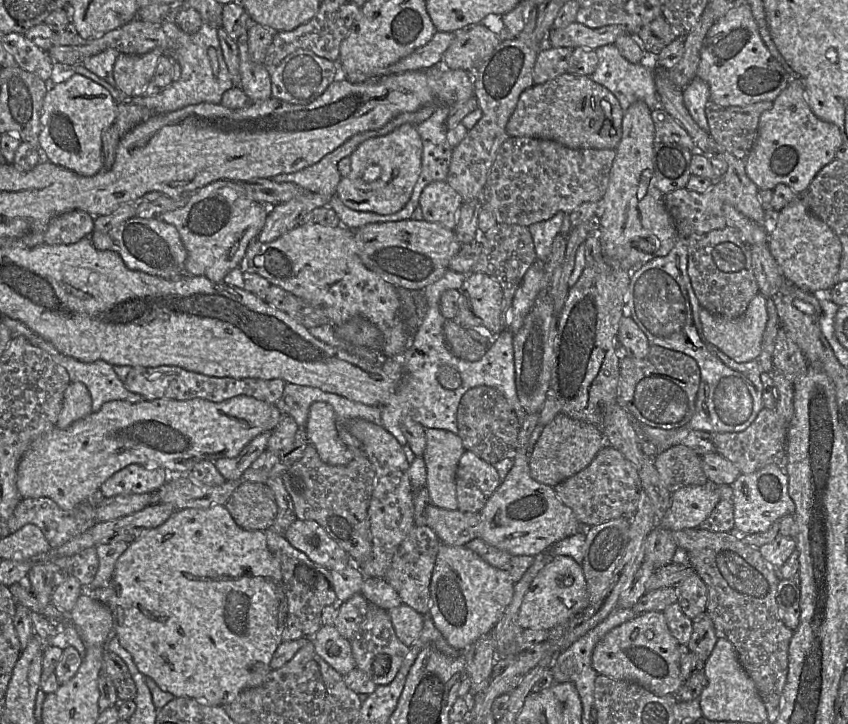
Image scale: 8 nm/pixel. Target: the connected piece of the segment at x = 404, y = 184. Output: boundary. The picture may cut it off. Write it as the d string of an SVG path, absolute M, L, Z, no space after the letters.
M405 123L393 132L362 142L350 155L351 171L341 178L336 195L350 209L390 215L409 201L422 166L423 144L416 126Z

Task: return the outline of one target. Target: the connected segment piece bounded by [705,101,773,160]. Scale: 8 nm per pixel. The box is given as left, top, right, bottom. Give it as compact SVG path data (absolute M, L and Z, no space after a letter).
M709 101L705 107L709 133L726 151L745 160L757 138L760 116L772 106L772 101L730 107Z

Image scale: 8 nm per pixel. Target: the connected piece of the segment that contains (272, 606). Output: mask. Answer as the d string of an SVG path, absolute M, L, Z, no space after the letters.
M225 505L210 508L185 508L175 513L162 525L132 542L115 564L111 579L111 596L107 604L114 618L114 630L120 644L133 657L138 670L152 678L159 688L175 697L190 697L209 706L224 706L247 688L260 685L271 672L270 663L278 646L288 613L288 603L279 561L270 552L266 535L261 530L240 527Z

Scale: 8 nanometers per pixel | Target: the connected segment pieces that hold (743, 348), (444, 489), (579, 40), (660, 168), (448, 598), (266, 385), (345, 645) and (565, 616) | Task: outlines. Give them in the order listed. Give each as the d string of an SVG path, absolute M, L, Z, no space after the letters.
M758 293L749 302L745 313L735 319L725 319L701 308L699 320L708 342L737 363L749 362L757 359L762 350L762 338L768 321L766 298Z
M433 428L426 429L425 436L426 448L422 458L431 503L439 508L456 510L456 471L465 451L462 440L458 434Z
M576 21L565 28L551 29L549 39L542 39L540 50L551 47L583 47L595 50L604 45L614 44L616 39L622 35L630 34L620 25L609 25L593 29Z
M654 143L653 165L657 188L666 195L684 188L691 176L691 150L677 143Z
M441 543L431 577L429 614L447 643L459 652L464 652L479 637L492 632L512 600L514 585L507 571L490 565L466 546Z
M178 366L132 367L124 381L126 388L140 394L145 400L204 398L213 402L246 395L257 400L275 404L284 393L285 381L281 379L215 377L188 371Z
M322 625L313 635L317 654L342 676L356 668L350 642L333 625Z
M555 556L532 581L523 598L518 623L523 629L550 630L568 623L588 605L589 596L582 565L570 556Z

